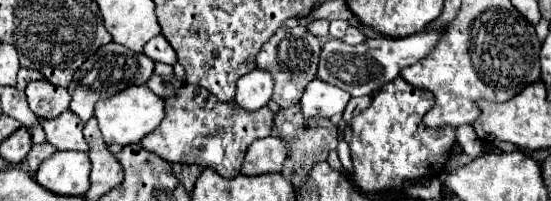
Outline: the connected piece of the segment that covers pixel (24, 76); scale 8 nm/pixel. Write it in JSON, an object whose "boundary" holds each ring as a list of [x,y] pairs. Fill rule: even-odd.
{"boundary":[[[20,68],[16,88],[18,88],[18,90],[24,90],[24,88],[26,88],[26,84],[28,84],[28,82],[32,82],[32,80],[42,80],[42,76],[40,76],[36,70],[26,70],[26,68]]]}

